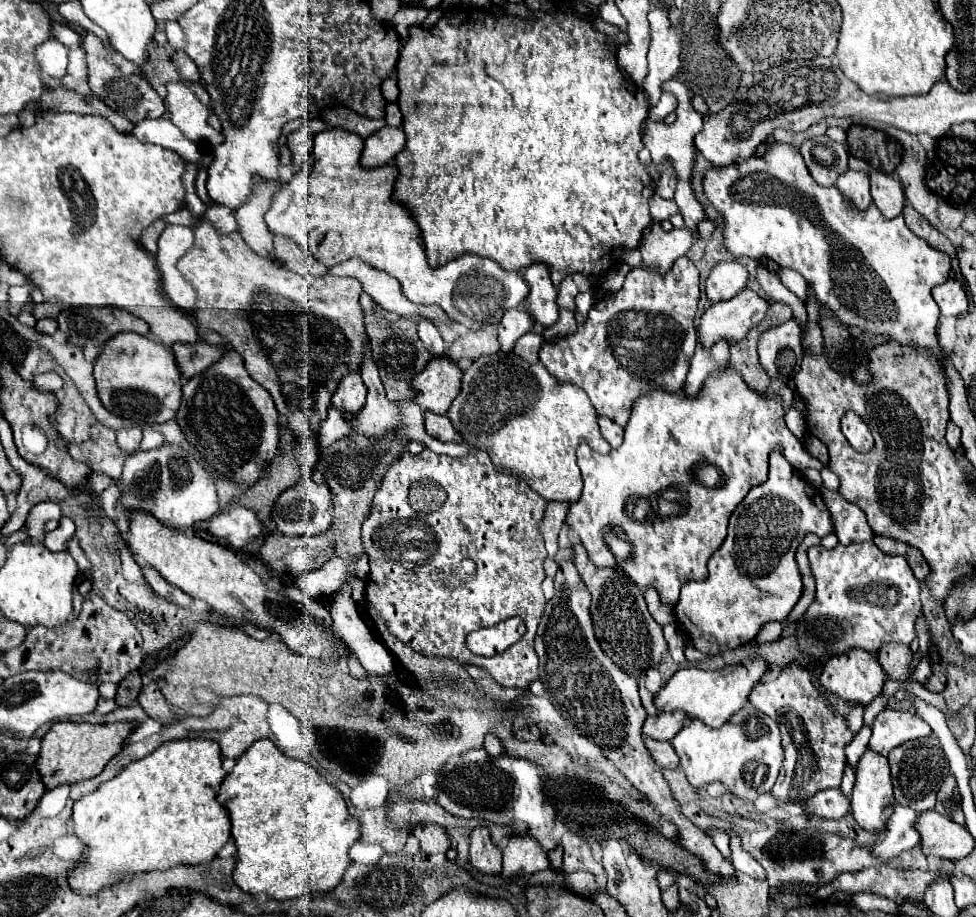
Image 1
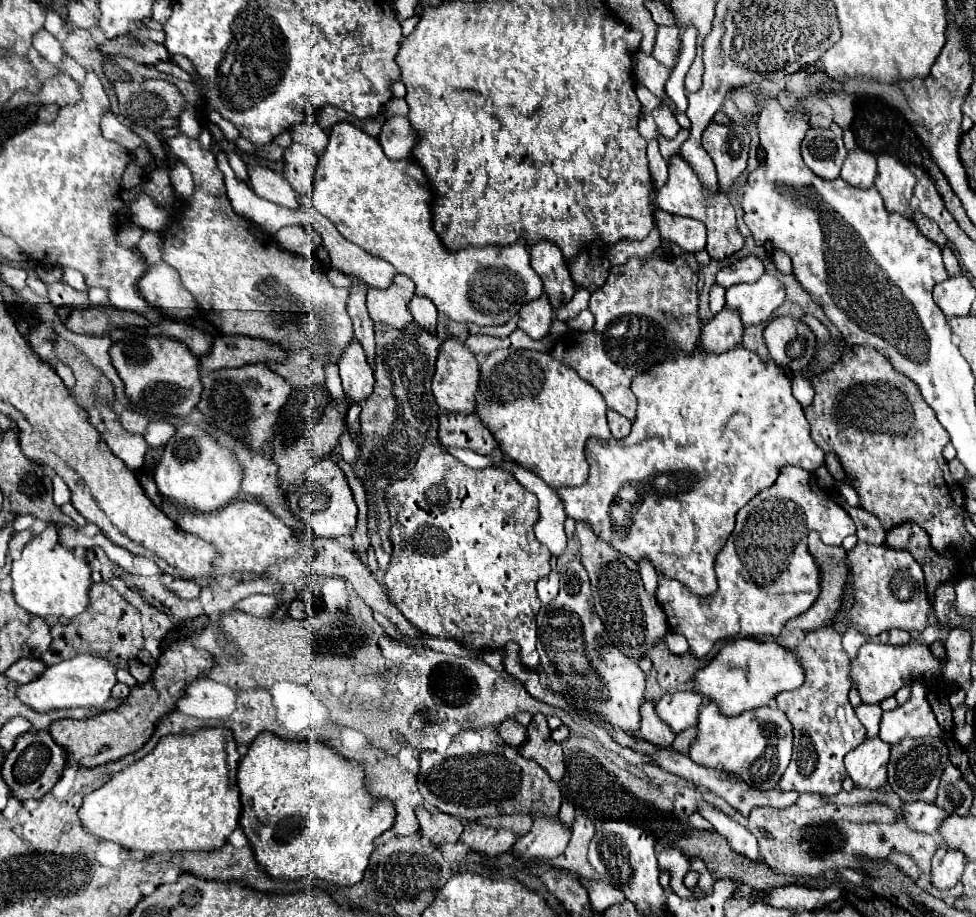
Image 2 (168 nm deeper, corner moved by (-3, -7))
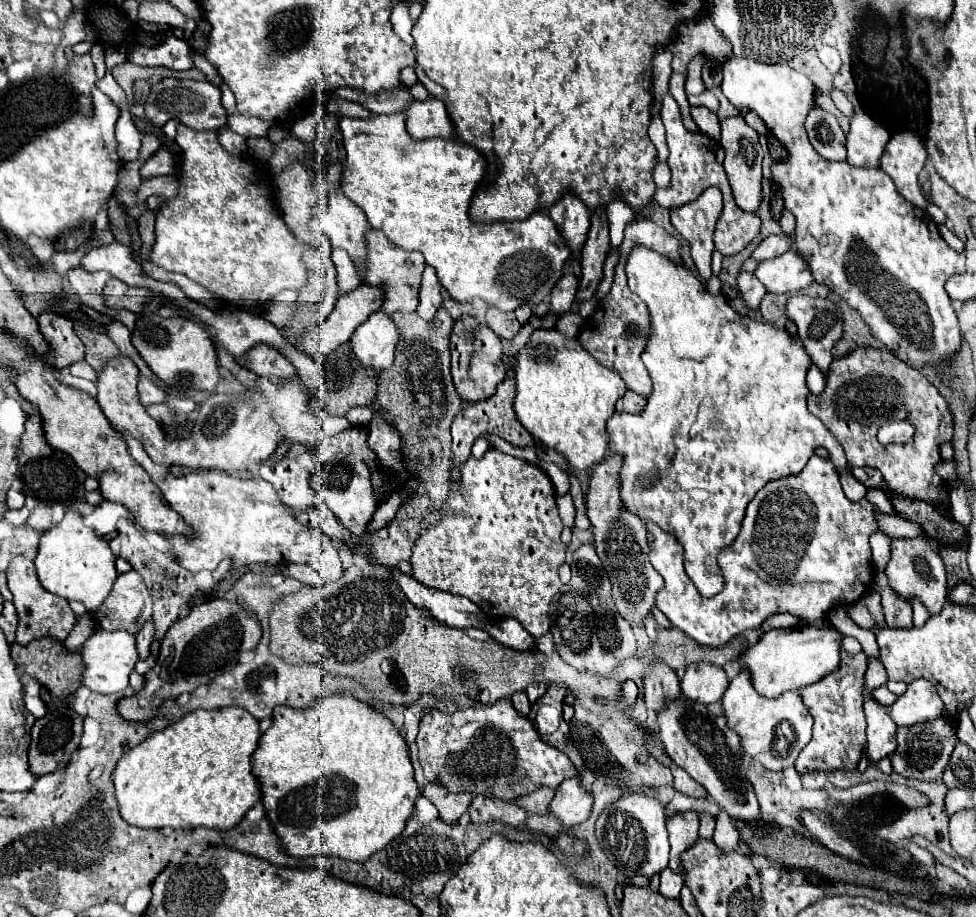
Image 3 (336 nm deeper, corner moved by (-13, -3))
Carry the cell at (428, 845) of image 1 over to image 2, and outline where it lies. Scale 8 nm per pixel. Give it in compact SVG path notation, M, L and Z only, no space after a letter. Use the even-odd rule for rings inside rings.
M420 807L416 809L418 821L420 821L420 835L426 837L432 845L444 845L444 843L456 843L464 831L464 823L456 817L448 817L440 811L430 813L428 809Z

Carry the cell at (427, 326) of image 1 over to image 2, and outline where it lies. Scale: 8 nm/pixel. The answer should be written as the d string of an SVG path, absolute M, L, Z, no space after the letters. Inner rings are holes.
M414 295L408 307L410 307L412 315L414 315L414 321L416 321L420 327L424 327L430 335L436 337L436 315L438 315L438 311L436 311L436 307L432 305L432 301L428 301L426 297L416 297L416 295Z

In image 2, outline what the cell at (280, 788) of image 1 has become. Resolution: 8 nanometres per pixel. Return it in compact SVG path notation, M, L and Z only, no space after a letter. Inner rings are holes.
M260 733L240 761L238 789L242 803L240 827L250 841L256 863L270 879L280 881L300 881L310 875L340 887L356 885L374 851L372 841L394 825L396 815L388 801L376 801L366 791L364 775L356 763L348 763L330 747L318 743L316 737L310 737L308 743L294 743L272 733Z

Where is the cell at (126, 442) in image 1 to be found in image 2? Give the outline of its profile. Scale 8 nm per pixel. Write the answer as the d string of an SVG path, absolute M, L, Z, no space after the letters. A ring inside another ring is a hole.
M124 411L120 415L120 423L122 427L128 431L128 433L134 433L134 435L144 435L146 433L146 425L148 425L148 419L140 413L132 413L132 411Z

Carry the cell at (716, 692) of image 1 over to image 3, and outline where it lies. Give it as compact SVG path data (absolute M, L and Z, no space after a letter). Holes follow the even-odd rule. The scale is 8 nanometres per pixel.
M800 625L790 629L772 629L764 633L756 645L748 647L742 653L742 663L750 669L754 687L764 697L778 697L790 689L802 689L824 675L832 673L840 665L842 651L842 633L836 627L816 627L816 625Z

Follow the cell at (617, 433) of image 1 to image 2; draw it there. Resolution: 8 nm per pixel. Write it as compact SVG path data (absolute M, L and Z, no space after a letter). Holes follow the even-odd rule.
M608 411L608 425L610 425L610 431L612 431L614 439L628 437L630 427L632 427L630 421L626 417L620 417L620 413L616 413L616 411Z

